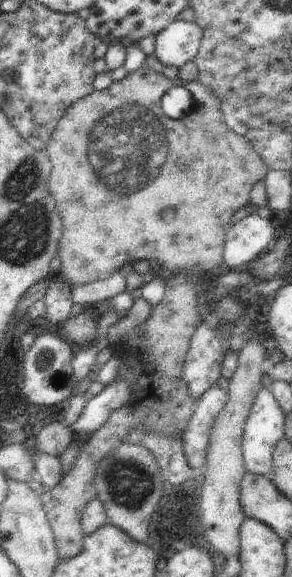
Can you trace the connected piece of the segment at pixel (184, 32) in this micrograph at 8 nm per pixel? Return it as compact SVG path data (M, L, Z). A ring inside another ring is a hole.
M176 19L156 35L153 55L164 65L180 70L198 54L203 28L196 22Z

